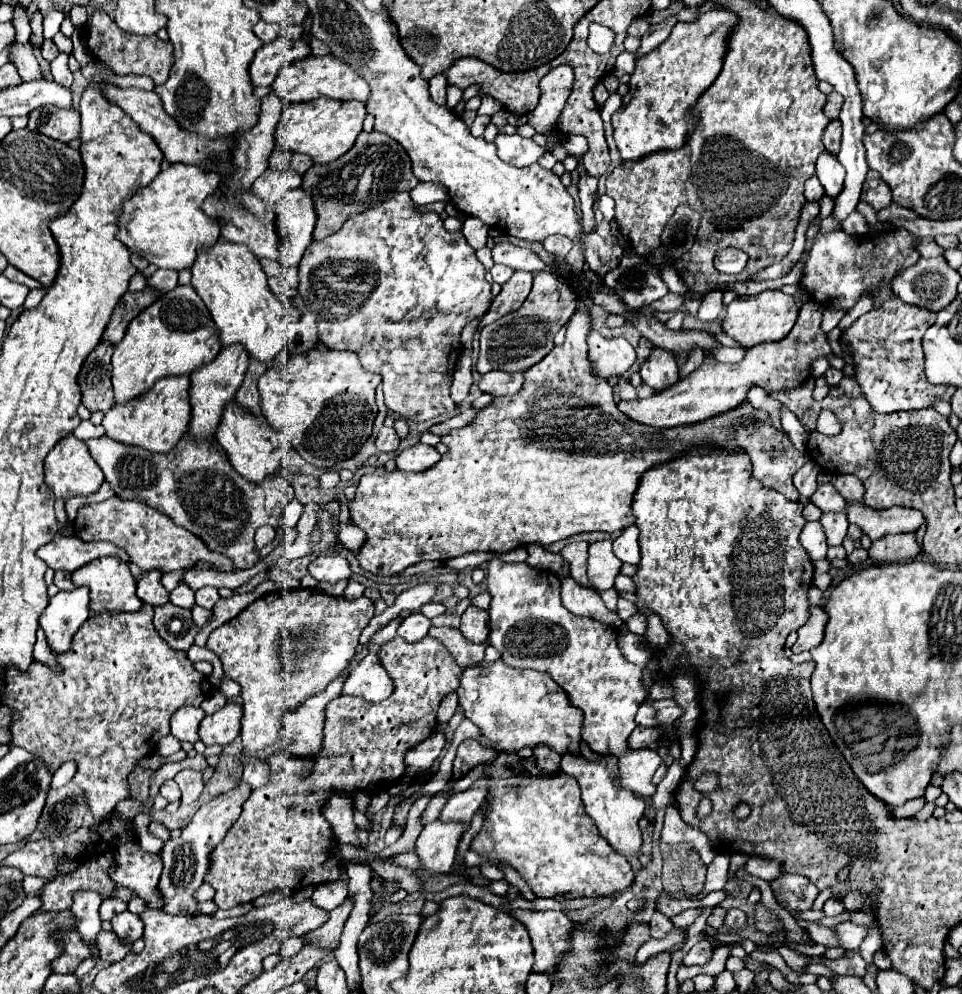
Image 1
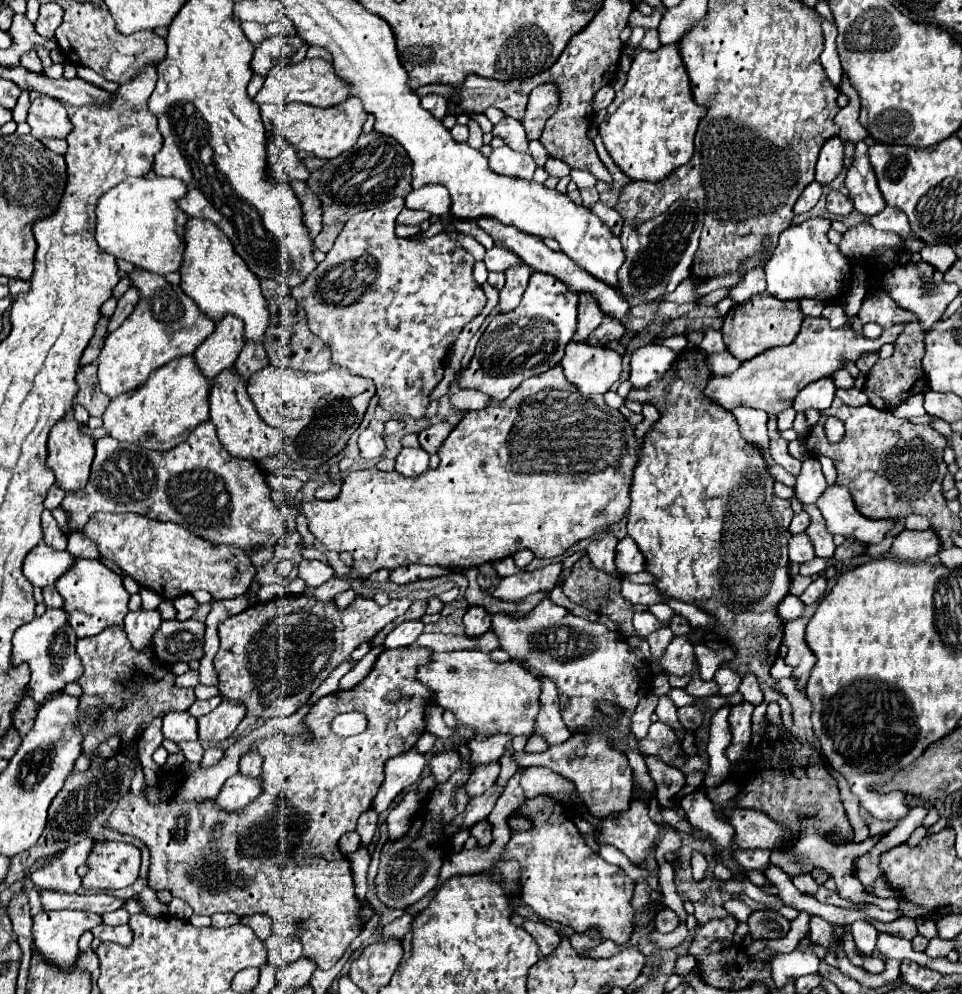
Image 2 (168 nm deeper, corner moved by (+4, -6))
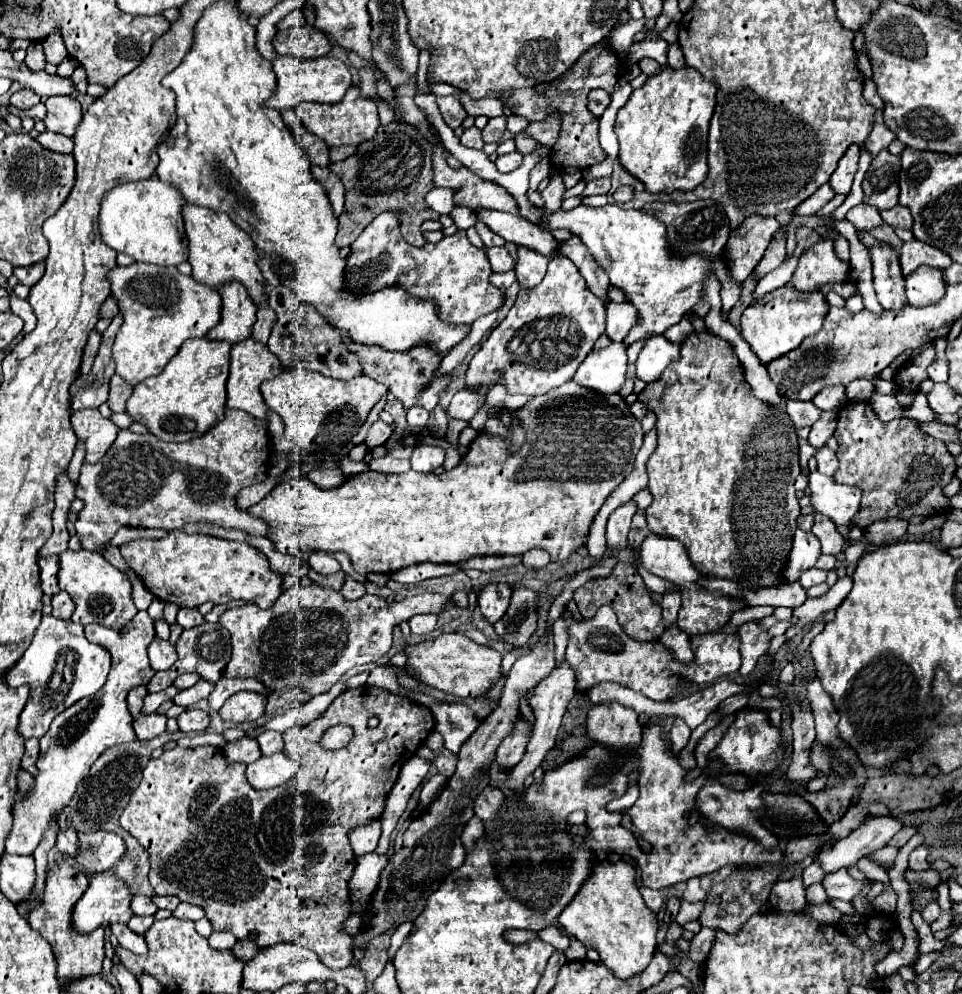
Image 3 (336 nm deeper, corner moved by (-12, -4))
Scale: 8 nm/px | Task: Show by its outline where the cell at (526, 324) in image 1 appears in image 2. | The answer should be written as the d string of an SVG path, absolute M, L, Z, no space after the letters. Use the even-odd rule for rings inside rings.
M534 272L522 302L512 312L498 314L484 330L468 368L462 370L458 378L460 388L474 388L494 400L506 400L526 378L560 364L566 344L574 338L578 322L576 316L578 294L558 278L544 272Z

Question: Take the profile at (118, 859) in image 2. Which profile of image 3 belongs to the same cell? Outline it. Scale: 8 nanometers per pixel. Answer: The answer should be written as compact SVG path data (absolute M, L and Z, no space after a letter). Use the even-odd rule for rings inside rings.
M98 830L92 834L78 834L78 838L82 850L76 862L92 872L108 872L122 858L126 858L126 844L114 832Z

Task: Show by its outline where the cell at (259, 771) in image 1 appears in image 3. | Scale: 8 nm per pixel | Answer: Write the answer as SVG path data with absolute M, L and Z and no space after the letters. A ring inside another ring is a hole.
M266 730L256 740L258 740L260 750L262 750L264 756L270 756L270 754L276 754L276 752L282 752L284 750L284 740L282 740L282 734L280 732Z

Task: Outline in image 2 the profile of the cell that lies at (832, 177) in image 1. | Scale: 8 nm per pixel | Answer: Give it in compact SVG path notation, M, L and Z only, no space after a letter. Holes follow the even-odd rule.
M830 192L828 194L828 212L832 212L832 214L836 214L836 216L848 216L852 210L854 210L854 206L852 206L852 200L850 198L846 198L844 194L840 194L840 192Z

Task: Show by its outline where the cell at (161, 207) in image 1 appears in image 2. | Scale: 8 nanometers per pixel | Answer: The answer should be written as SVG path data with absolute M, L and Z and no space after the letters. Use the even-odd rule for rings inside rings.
M126 178L112 190L104 192L96 204L96 242L108 254L132 262L154 274L176 272L184 252L184 226L188 214L176 206L176 198L184 194L180 178Z

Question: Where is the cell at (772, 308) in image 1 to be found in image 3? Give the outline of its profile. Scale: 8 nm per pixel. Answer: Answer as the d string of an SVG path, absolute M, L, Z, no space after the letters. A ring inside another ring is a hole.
M782 286L762 296L758 302L750 304L744 310L740 332L742 338L750 344L752 352L760 358L760 362L768 364L780 358L782 354L798 348L804 338L816 334L822 328L826 312L828 304L822 292L796 292L794 288Z

